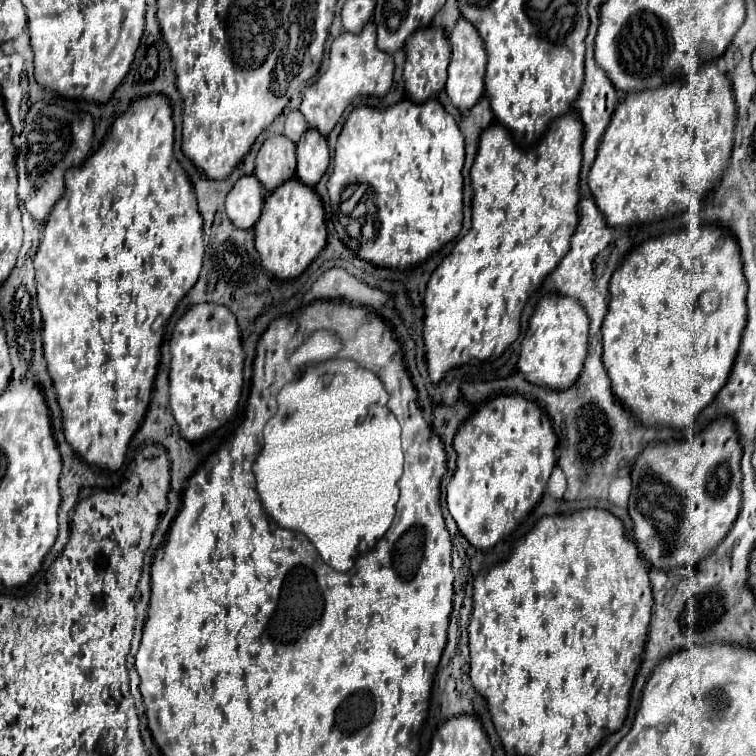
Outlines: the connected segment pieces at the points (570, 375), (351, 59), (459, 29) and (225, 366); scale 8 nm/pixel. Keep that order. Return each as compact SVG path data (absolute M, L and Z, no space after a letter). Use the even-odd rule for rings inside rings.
M563 294L545 296L535 314L529 320L529 330L521 344L519 370L523 378L531 384L545 386L551 390L565 390L573 386L583 370L583 362L587 356L587 336L589 336L589 318L575 302L575 298L567 298Z
M367 22L367 26L359 34L343 32L339 38L333 40L327 68L303 90L303 102L299 106L299 112L305 116L309 128L315 128L323 136L329 136L329 132L335 128L345 108L355 98L387 96L393 84L393 56L387 52L381 52L375 40L377 40L377 30L373 22Z
M459 18L459 22L455 24L453 32L449 34L449 44L451 44L451 64L449 64L449 78L445 84L445 92L459 110L469 110L483 96L483 78L487 64L485 44L475 26L465 18Z
M195 304L177 322L171 336L171 410L181 436L189 442L203 440L235 418L245 352L235 314L221 304Z

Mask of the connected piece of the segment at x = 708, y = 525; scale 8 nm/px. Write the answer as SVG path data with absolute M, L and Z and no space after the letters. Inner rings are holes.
M719 418L705 430L689 439L669 444L647 446L631 472L633 490L629 498L629 514L635 528L635 542L641 556L659 570L677 566L697 566L707 558L731 530L741 506L741 446L735 426L729 418Z

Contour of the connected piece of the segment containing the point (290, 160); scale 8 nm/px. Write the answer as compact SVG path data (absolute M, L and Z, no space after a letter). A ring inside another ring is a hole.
M269 136L259 154L255 176L267 192L273 192L277 186L295 176L297 158L295 144L285 136Z

